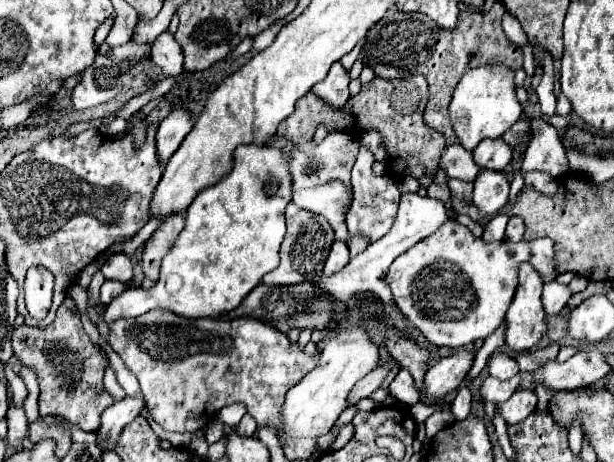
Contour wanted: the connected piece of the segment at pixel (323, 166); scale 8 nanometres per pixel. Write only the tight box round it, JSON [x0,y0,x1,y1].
[292,131,358,189]

